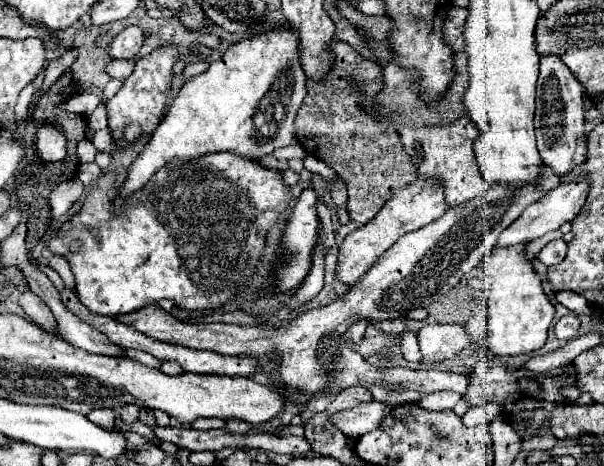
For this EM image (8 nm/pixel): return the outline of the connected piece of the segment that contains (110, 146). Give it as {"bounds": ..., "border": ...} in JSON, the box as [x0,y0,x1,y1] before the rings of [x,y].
{"bounds":[92,130,118,154],"border":[[[100,130],[100,132],[96,132],[92,144],[96,146],[96,150],[104,150],[104,152],[110,152],[110,154],[118,150],[118,148],[114,146],[114,140],[112,140],[112,136],[110,136],[108,130]]]}

